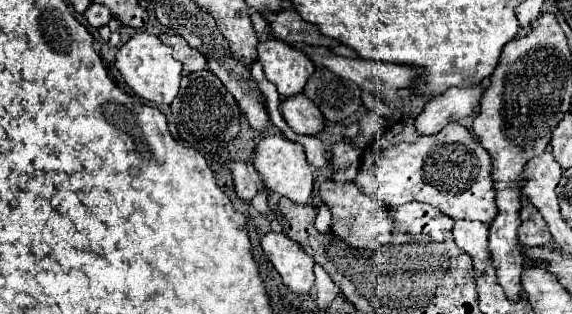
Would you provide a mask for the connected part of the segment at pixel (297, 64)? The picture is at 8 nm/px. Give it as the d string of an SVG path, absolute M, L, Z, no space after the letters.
M265 39L257 45L259 61L265 77L277 85L281 97L291 97L303 91L305 81L313 73L313 61L297 47L283 45L283 41Z

